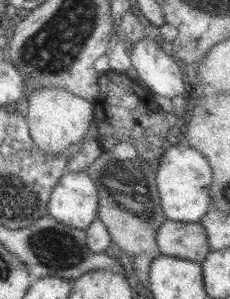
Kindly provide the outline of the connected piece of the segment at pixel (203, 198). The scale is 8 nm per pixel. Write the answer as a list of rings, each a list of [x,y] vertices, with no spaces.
[[[172,140],[160,155],[156,182],[164,215],[169,220],[197,223],[213,208],[210,197],[211,166],[199,150],[184,140]]]

